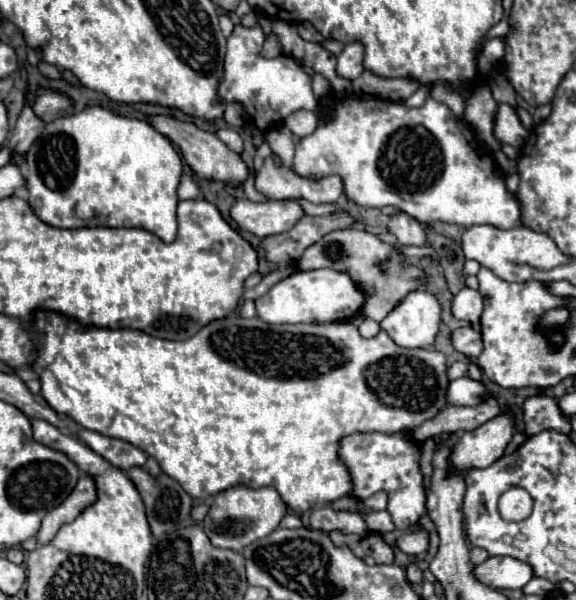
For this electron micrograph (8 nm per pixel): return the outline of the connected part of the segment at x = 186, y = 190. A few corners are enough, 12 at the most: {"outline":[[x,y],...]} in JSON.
{"outline":[[182,174],[178,198],[190,200],[200,196],[198,184]]}

